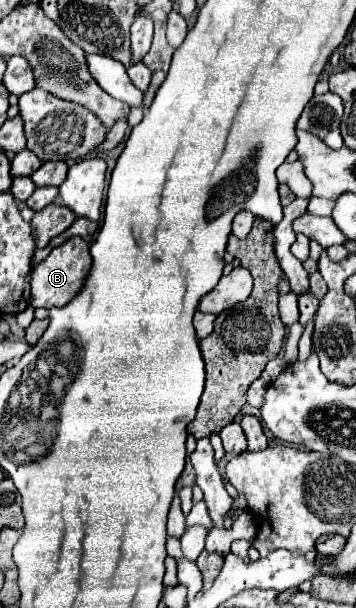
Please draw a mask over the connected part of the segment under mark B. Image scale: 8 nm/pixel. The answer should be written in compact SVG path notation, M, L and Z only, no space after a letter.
M70 238L60 248L54 248L42 262L32 270L32 306L34 308L54 308L66 306L84 286L86 276L92 268L92 256L88 244L82 238Z

